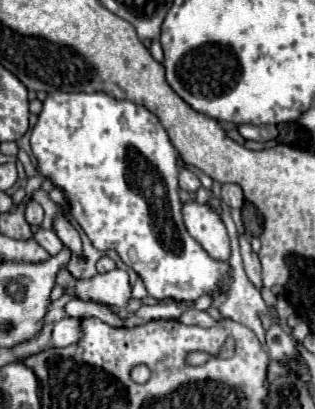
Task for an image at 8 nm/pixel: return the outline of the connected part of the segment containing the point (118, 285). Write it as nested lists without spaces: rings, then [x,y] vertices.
[[[114,268],[104,274],[96,274],[92,280],[74,280],[70,272],[62,270],[56,278],[57,285],[68,286],[70,294],[78,294],[92,302],[102,302],[108,306],[124,306],[130,300],[128,272]]]

